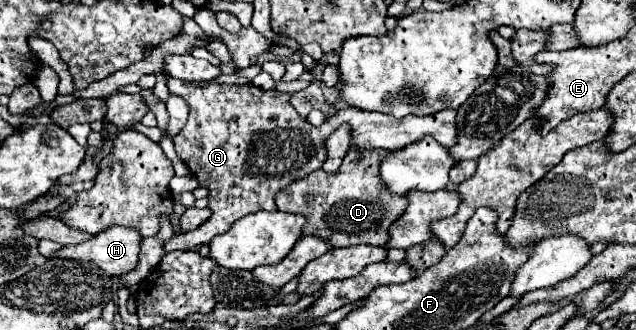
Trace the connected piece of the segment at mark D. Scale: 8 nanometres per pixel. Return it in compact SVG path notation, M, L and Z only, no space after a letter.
M350 148L338 172L328 174L324 170L316 170L310 176L282 188L276 196L276 208L304 216L306 224L302 232L306 236L314 234L330 240L334 248L354 244L384 246L390 240L390 224L394 224L394 220L402 216L402 210L406 210L406 196L386 192L386 186L378 176L382 156L386 156L386 150Z

